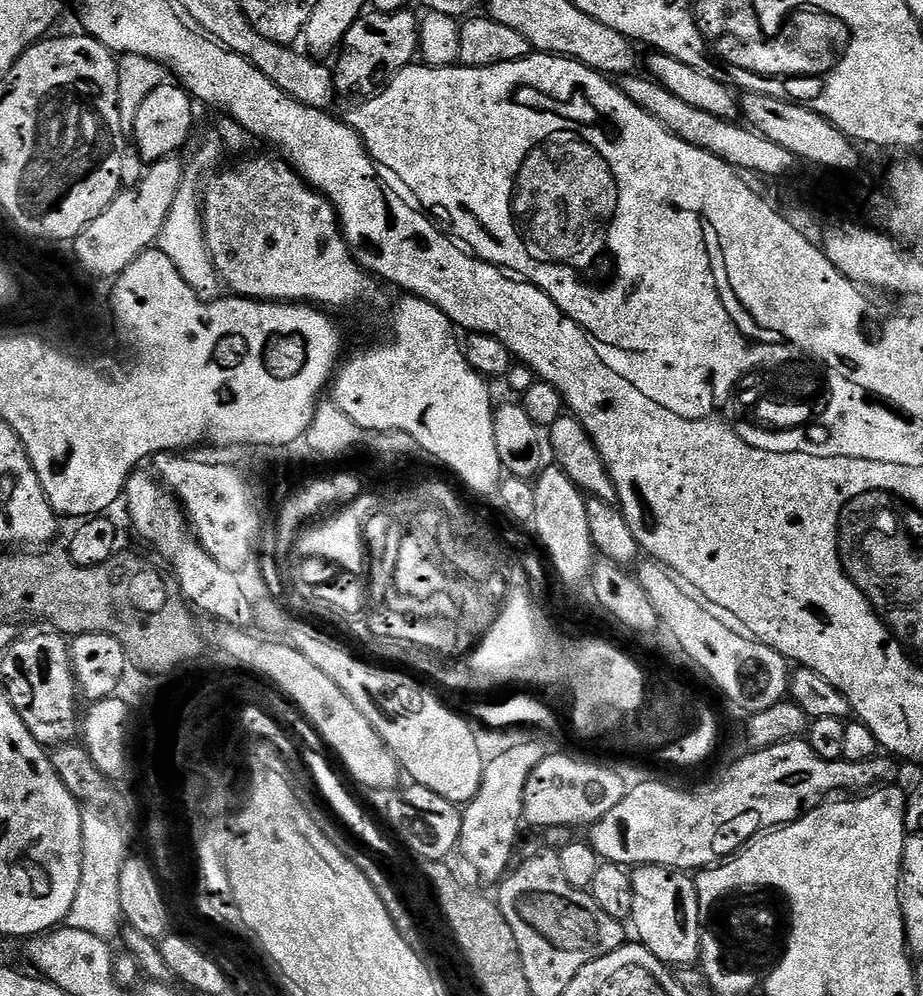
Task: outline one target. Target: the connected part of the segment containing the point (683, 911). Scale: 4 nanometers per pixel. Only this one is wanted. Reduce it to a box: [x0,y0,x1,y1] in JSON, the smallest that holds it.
[631,864,702,966]

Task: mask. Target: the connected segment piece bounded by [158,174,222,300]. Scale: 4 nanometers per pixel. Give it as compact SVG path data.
M192 174L185 175L174 198L174 206L170 206L170 214L166 214L166 222L160 231L158 247L161 252L174 262L178 274L200 295L201 300L214 300L221 295L222 281L216 273L212 255L204 233L204 210L202 196L198 191L198 180Z

